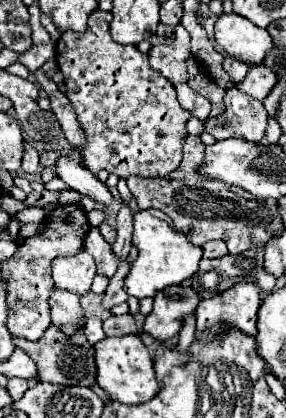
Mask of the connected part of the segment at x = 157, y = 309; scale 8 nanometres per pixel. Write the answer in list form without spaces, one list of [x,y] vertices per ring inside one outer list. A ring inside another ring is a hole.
[[[170,286],[154,296],[154,310],[144,320],[144,332],[158,342],[166,342],[182,328],[182,316],[194,314],[200,302],[190,286]]]

